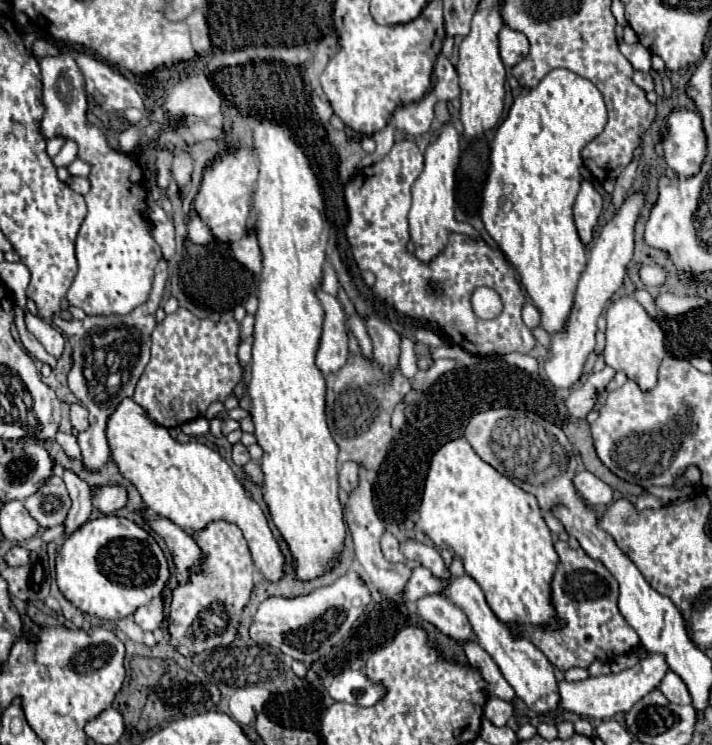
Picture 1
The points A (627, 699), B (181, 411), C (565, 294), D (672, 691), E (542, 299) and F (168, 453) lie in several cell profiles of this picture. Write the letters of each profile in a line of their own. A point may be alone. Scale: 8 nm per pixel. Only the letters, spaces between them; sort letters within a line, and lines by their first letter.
A
B
C E
D
F

